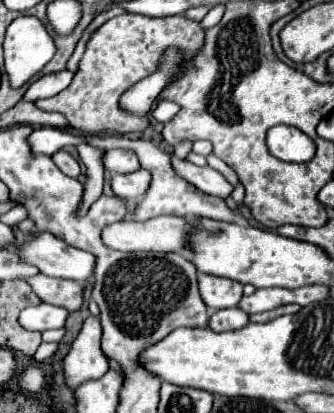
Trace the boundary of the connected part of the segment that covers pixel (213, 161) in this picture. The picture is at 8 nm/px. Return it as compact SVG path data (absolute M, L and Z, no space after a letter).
M208 155L208 159L206 159L206 161L208 161L208 165L210 165L212 169L216 169L218 173L222 173L222 175L232 183L232 185L234 185L234 183L238 183L236 173L234 173L234 171L232 171L232 169L222 161L222 159L218 159L216 155Z

